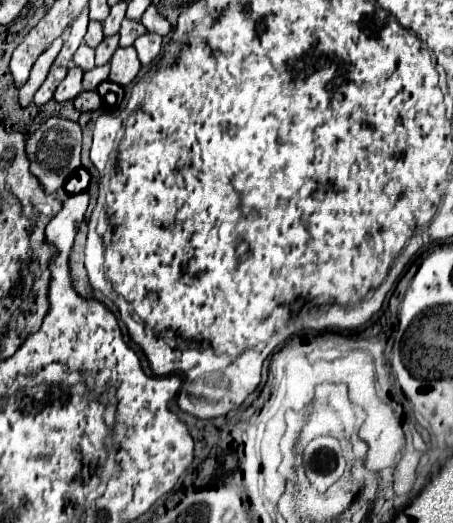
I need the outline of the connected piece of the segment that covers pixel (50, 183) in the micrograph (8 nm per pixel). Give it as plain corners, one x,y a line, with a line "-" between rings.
52,116
48,118
28,140
26,154
30,160
30,172
38,178
46,194
54,194
64,188
64,182
74,170
80,168
80,150
82,150
82,130
76,122

